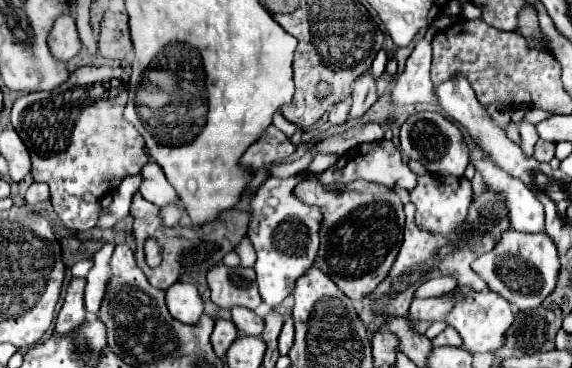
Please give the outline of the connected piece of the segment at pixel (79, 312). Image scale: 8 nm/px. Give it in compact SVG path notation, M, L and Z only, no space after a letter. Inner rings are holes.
M72 279L70 281L64 305L58 313L56 327L54 327L54 333L58 337L66 337L84 325L84 319L86 319L86 309L84 309L84 301L82 301L84 283L86 283L84 279Z

